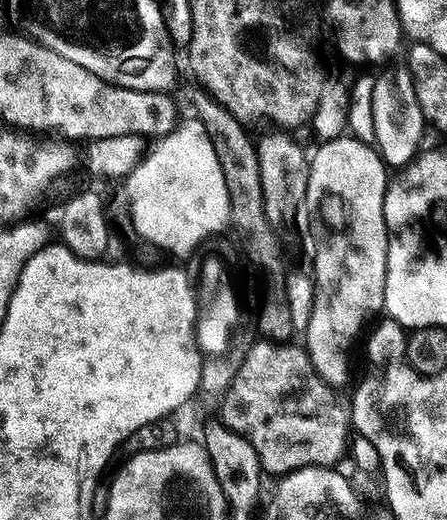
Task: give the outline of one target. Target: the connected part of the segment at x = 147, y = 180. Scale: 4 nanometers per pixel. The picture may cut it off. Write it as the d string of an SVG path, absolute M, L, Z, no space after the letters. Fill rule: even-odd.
M198 119L184 120L176 126L172 133L167 133L154 142L155 145L143 153L140 160L132 167L125 177L127 183L127 197L125 207L151 207L151 221L145 223L145 227L136 227L134 236L175 257L187 257L202 241L223 233L231 225L231 204L229 203L229 187L225 187L225 174L221 171L221 163L217 151L213 151L213 143L205 131L203 124ZM179 197L183 203L183 209L173 211L173 207L179 207Z

